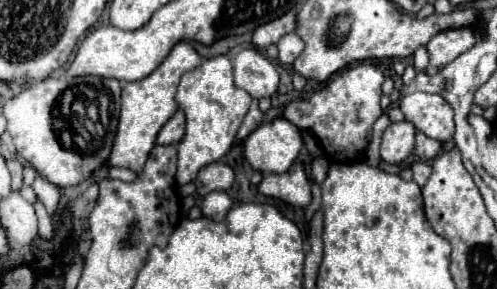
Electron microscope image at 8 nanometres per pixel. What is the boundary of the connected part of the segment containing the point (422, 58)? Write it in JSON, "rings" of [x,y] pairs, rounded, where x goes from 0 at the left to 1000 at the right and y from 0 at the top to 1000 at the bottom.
{"rings":[[[855,159],[843,163],[833,183],[833,228],[841,246],[855,242],[863,225],[863,187]]]}

